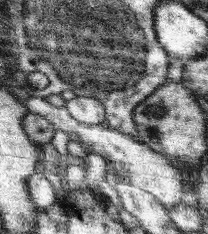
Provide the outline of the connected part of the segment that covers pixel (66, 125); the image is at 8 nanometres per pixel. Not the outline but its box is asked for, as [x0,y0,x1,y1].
[26,97,184,209]

